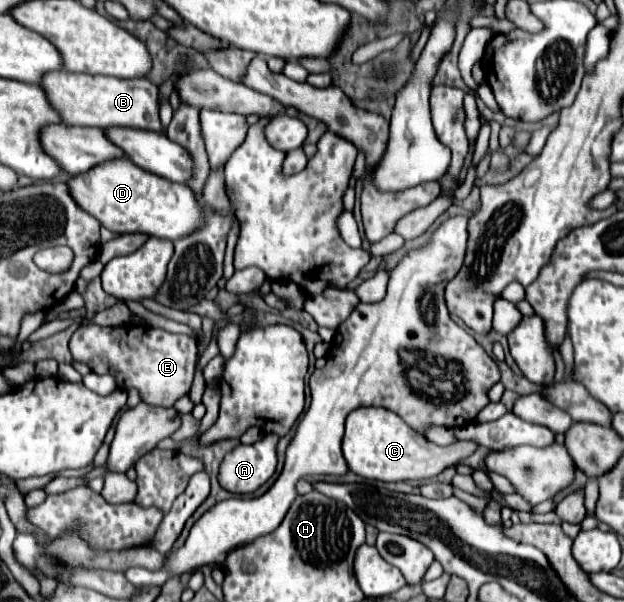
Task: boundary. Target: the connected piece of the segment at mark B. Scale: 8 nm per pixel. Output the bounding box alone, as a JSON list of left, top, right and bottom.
[43,72,165,132]

